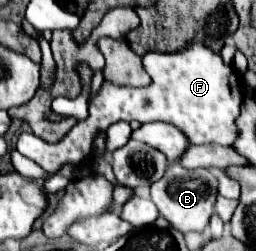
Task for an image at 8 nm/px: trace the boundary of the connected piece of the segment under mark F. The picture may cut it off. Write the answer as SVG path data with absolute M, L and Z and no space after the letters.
M194 42L188 50L176 54L158 54L150 52L142 58L146 72L152 82L144 88L114 86L104 82L100 92L90 102L90 116L84 122L78 122L60 142L48 144L34 134L20 134L16 150L40 164L46 172L56 172L62 164L84 164L92 156L92 140L96 132L106 130L118 120L138 120L138 122L168 122L188 134L190 144L222 144L230 146L236 138L236 114L240 114L238 92L232 90L232 68L226 66L220 54L204 48L200 42Z

